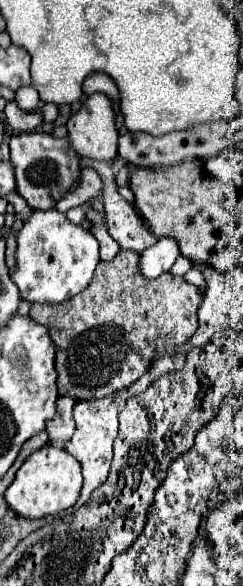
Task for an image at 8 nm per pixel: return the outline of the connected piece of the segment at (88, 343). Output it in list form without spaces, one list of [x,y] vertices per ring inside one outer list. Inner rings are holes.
[[[120,248],[120,252],[114,256],[114,260],[110,260],[110,262],[100,260],[100,264],[96,266],[96,272],[94,272],[94,276],[92,276],[92,282],[90,282],[80,294],[76,294],[76,296],[70,298],[68,302],[60,302],[60,304],[32,304],[32,308],[30,308],[30,318],[32,318],[34,322],[44,324],[44,326],[48,328],[50,338],[52,338],[52,342],[54,342],[54,346],[56,346],[54,368],[56,368],[56,372],[58,372],[58,380],[56,380],[56,384],[58,384],[58,394],[60,394],[60,396],[70,396],[70,398],[78,400],[78,398],[100,398],[100,396],[104,396],[104,394],[112,394],[112,392],[116,392],[116,390],[122,390],[122,388],[130,386],[132,382],[136,382],[136,380],[146,372],[146,368],[150,366],[152,360],[156,360],[158,356],[162,356],[166,350],[172,350],[172,348],[176,348],[176,346],[182,346],[182,344],[196,332],[196,326],[198,326],[196,306],[198,306],[198,304],[200,304],[200,292],[198,292],[196,286],[188,284],[188,282],[186,282],[184,278],[180,278],[180,276],[172,276],[170,272],[160,274],[160,276],[154,278],[154,280],[152,280],[152,278],[144,278],[144,276],[140,274],[140,270],[138,270],[138,252]]]

